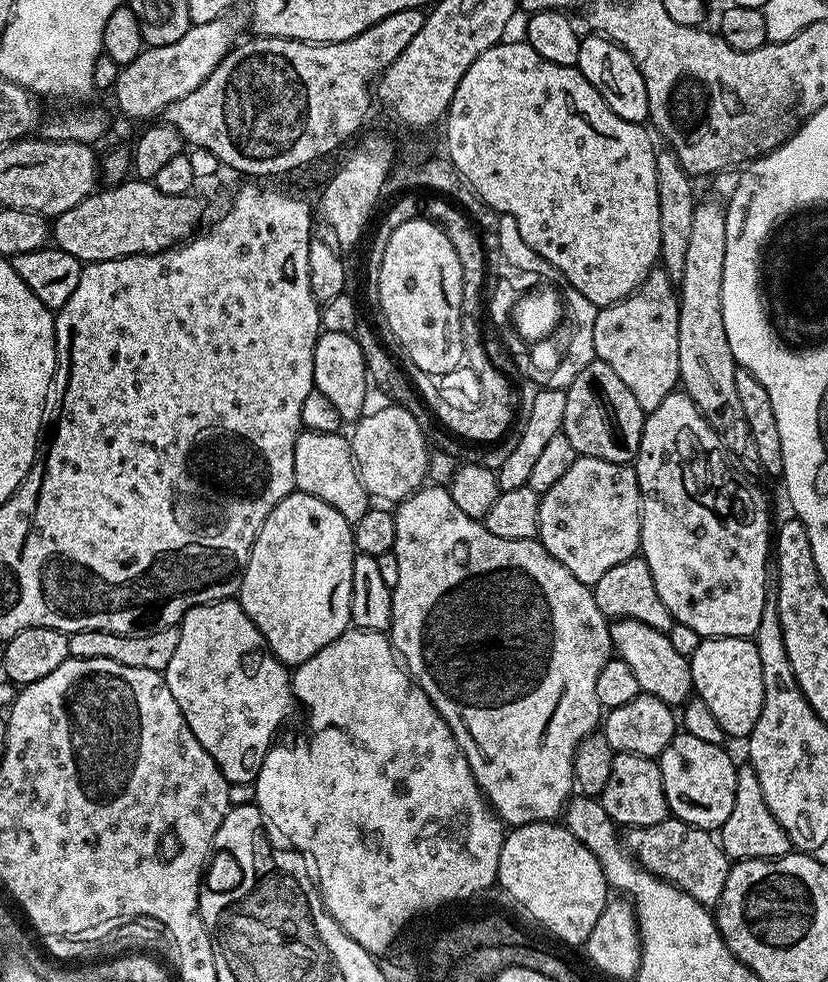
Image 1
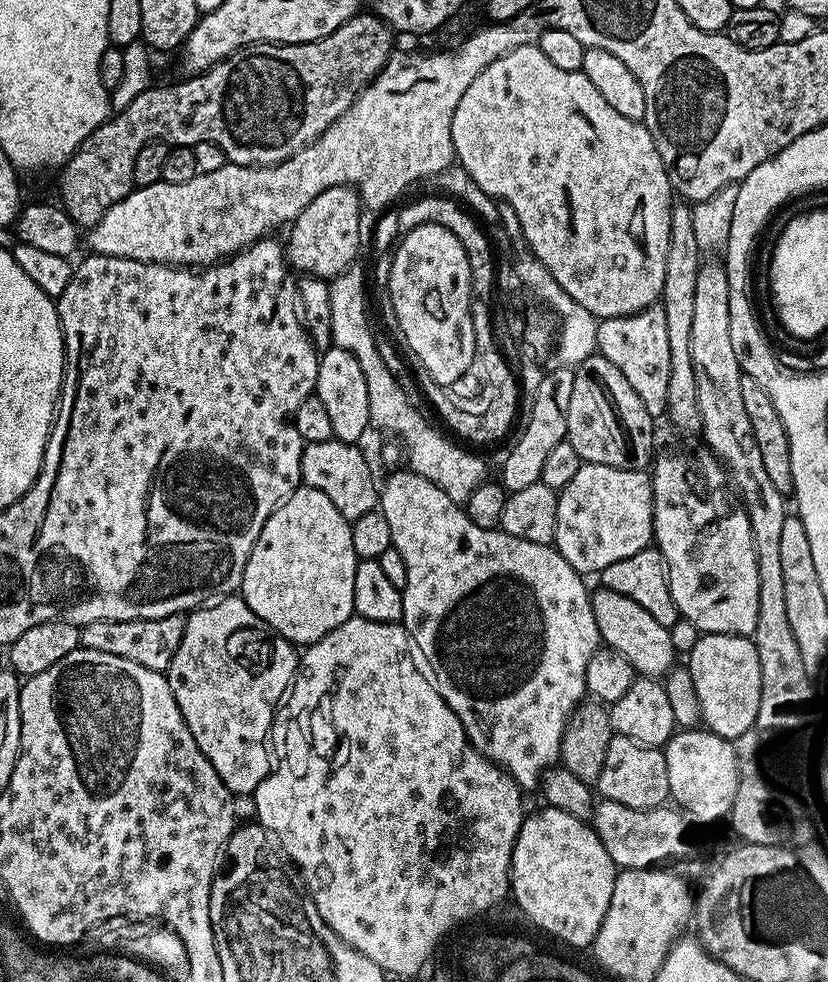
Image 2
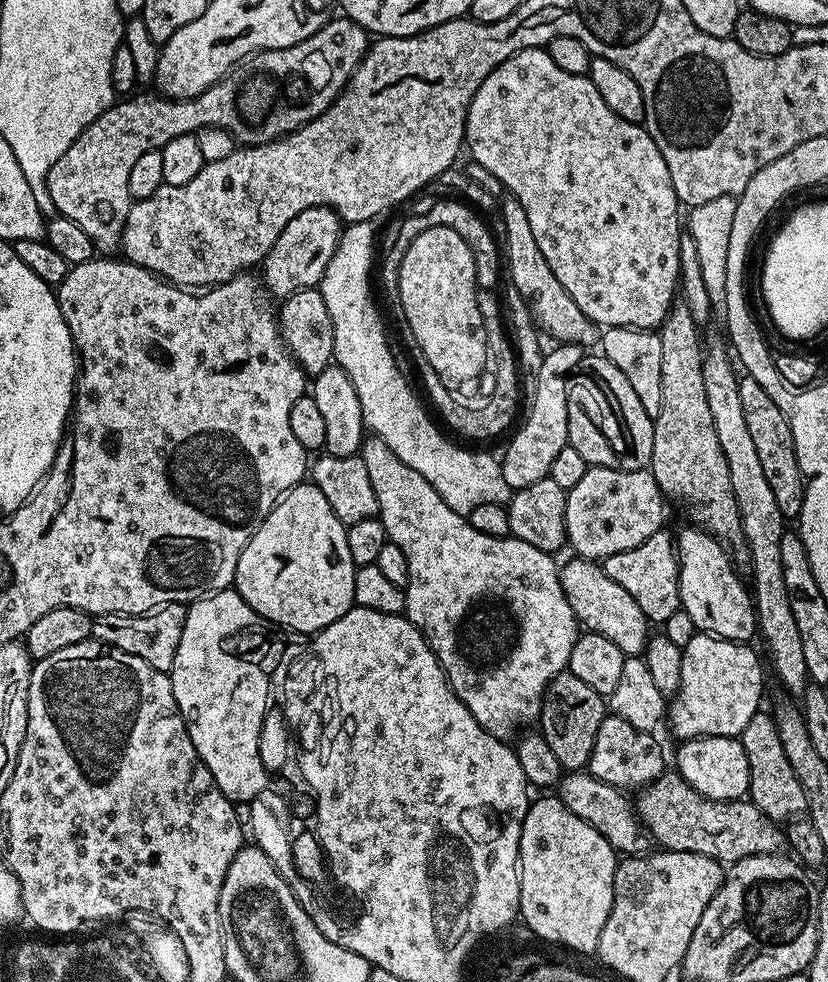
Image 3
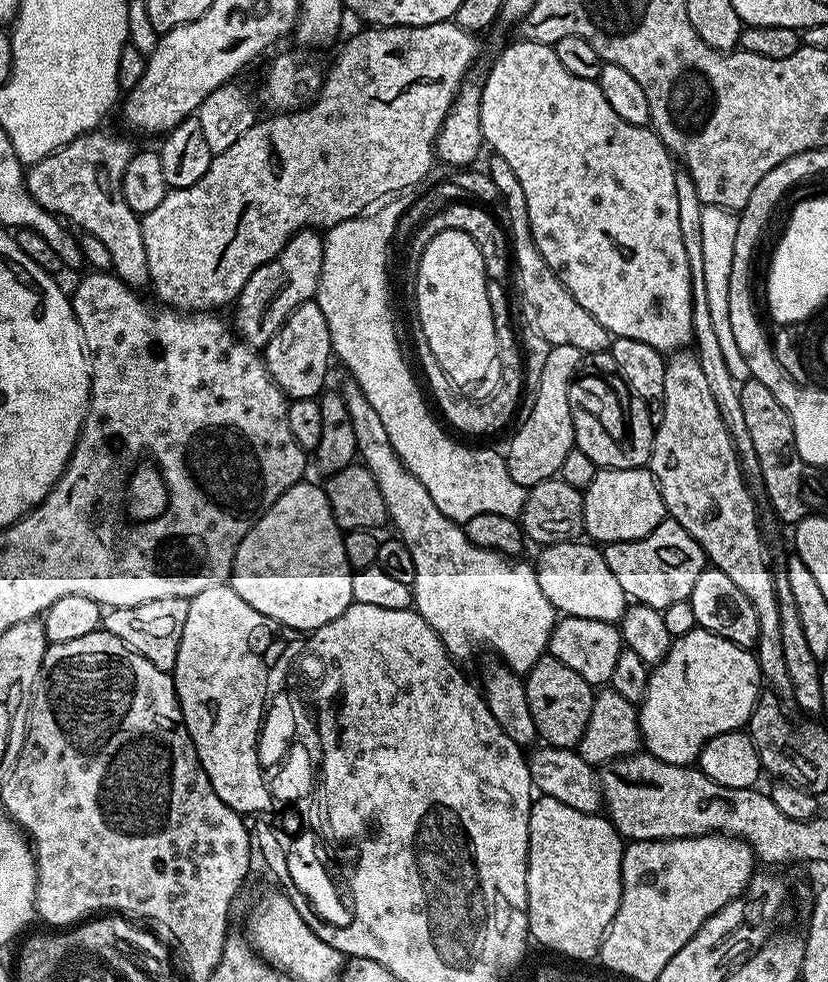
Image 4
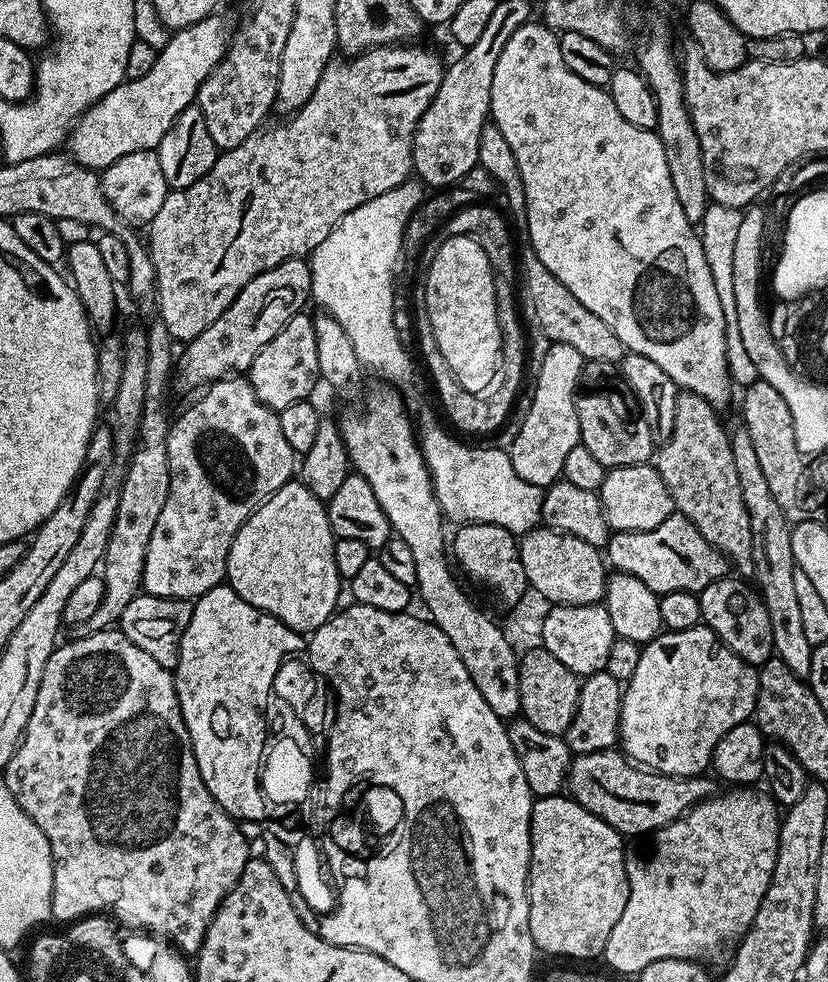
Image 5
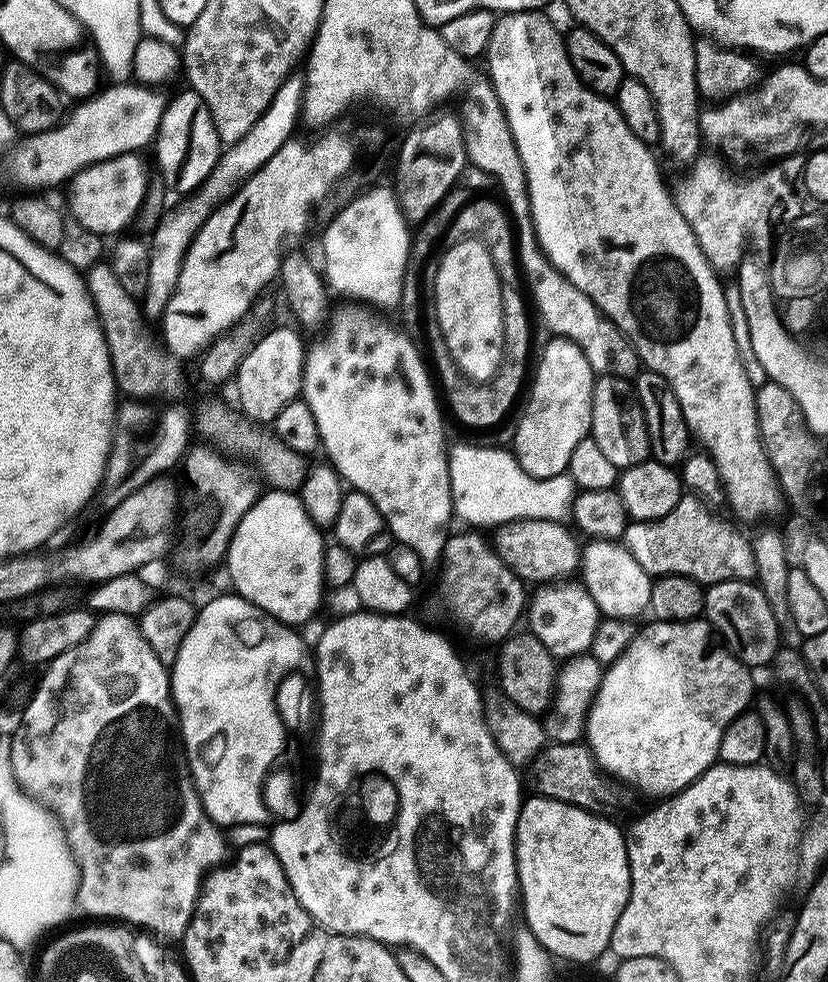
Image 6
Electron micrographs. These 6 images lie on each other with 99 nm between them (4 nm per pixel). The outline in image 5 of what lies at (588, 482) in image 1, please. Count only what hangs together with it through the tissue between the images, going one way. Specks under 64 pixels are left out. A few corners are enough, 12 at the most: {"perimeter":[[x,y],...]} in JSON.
{"perimeter":[[651,463],[607,469],[609,529],[654,530],[674,511]]}

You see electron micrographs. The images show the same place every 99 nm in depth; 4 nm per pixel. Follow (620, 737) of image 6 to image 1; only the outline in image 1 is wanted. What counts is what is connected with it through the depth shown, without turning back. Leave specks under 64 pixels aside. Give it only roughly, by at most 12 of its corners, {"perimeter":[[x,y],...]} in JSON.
{"perimeter":[[742,636],[701,639],[695,695],[725,737],[762,714],[762,658]]}

